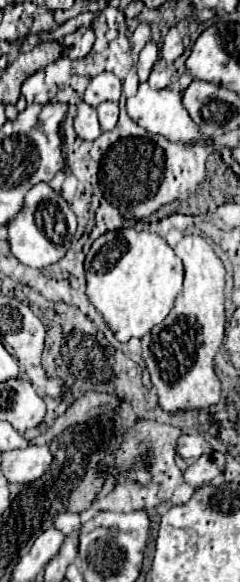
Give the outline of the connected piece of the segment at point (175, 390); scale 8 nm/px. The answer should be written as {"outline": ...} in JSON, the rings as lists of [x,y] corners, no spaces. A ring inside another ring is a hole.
{"outline":[[[186,235],[176,247],[184,263],[184,291],[174,309],[142,339],[142,357],[158,391],[160,407],[168,413],[178,409],[202,409],[220,401],[220,381],[214,373],[214,355],[224,339],[224,265],[206,239]]]}

